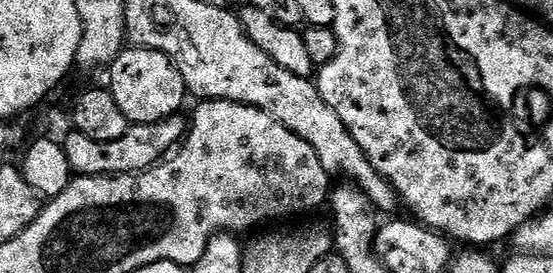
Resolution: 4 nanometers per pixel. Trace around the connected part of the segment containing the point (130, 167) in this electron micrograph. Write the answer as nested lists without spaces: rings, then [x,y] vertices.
[[[176,113],[171,118],[165,118],[152,124],[132,124],[128,128],[128,132],[124,132],[124,136],[120,136],[120,140],[108,140],[107,142],[88,140],[88,136],[70,132],[70,135],[64,138],[64,145],[68,152],[68,164],[71,171],[78,176],[113,176],[116,174],[140,174],[144,170],[149,170],[150,167],[163,161],[186,137],[188,122],[185,117],[183,119],[182,117],[181,113]]]

